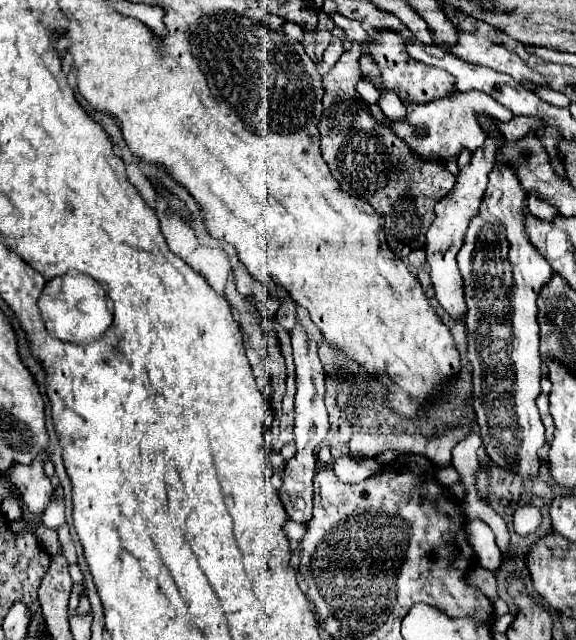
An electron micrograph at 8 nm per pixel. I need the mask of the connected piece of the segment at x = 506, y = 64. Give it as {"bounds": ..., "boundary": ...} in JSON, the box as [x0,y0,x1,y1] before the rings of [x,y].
{"bounds":[449,34,547,86],"boundary":[[[463,34],[463,36],[459,36],[459,40],[453,46],[449,46],[449,50],[461,60],[491,68],[495,72],[509,74],[509,76],[517,78],[517,82],[547,86],[547,80],[543,80],[537,72],[533,72],[515,52],[509,52],[501,44],[495,44],[487,38]]]}

